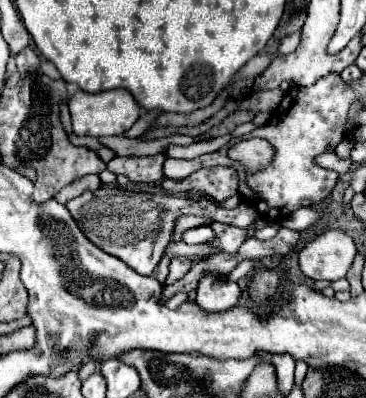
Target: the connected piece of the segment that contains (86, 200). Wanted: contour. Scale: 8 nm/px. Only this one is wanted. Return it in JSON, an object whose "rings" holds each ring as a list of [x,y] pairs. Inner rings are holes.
{"rings":[[[100,186],[98,190],[88,190],[80,194],[78,198],[70,200],[66,204],[72,218],[76,220],[78,228],[86,234],[90,242],[94,242],[100,250],[120,258],[130,268],[134,268],[138,274],[152,276],[160,258],[164,256],[166,246],[172,242],[174,224],[182,214],[192,216],[210,216],[210,202],[206,200],[206,210],[200,202],[194,202],[190,198],[176,198],[176,196],[164,196],[160,200],[142,200],[140,192],[124,190],[118,186]]]}

